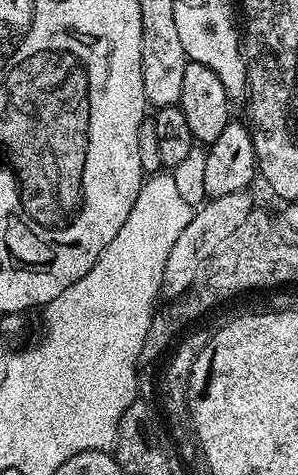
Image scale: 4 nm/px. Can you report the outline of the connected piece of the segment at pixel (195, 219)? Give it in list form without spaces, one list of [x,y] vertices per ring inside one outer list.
[[[247,190],[241,192],[229,192],[229,196],[217,196],[204,201],[192,213],[189,224],[185,224],[185,232],[173,244],[169,250],[169,260],[165,262],[165,276],[163,277],[162,297],[167,300],[180,298],[184,292],[195,283],[195,277],[206,267],[211,258],[224,244],[245,224],[245,220],[251,215],[253,203]]]

